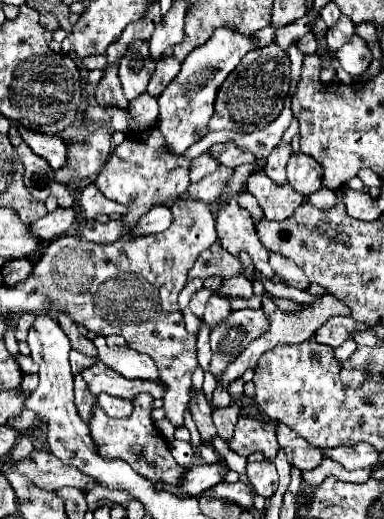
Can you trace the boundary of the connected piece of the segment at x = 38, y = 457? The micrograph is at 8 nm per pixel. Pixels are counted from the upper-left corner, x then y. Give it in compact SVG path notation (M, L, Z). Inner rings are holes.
M35 449L27 461L21 461L17 473L23 473L33 485L47 491L57 491L65 485L85 489L95 483L91 477L85 477L79 469L63 465L53 453L39 449Z

